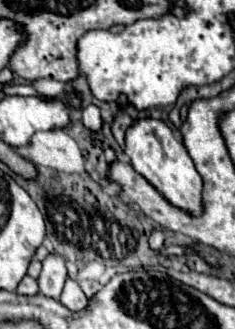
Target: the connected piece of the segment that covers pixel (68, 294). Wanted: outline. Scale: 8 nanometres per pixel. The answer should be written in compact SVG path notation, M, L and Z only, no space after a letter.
M68 279L66 285L64 285L60 303L66 305L70 311L82 311L82 309L86 309L86 305L88 305L88 297L82 293L82 289L80 289L80 285L78 285L76 281Z

